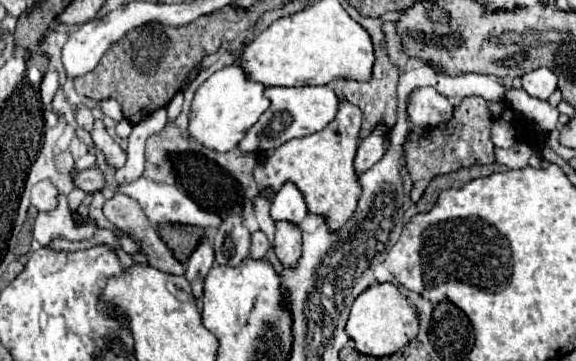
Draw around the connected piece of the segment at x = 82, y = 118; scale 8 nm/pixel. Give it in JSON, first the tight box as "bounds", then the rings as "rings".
{"bounds":[76,104,94,130],"rings":[[[78,104],[78,108],[76,108],[76,122],[78,122],[84,130],[90,130],[90,128],[92,128],[94,116],[92,116],[92,110],[90,110],[86,104]]]}

